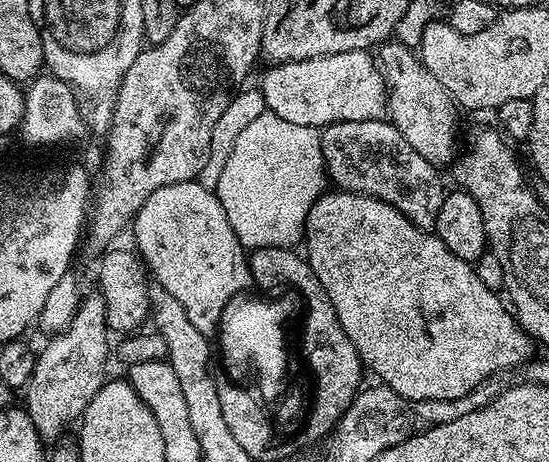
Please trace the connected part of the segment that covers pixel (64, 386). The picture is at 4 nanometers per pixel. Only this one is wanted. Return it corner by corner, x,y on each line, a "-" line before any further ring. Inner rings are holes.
100,295
86,296
66,329
50,336
49,346
36,354
33,376
23,393
23,408
31,423
35,423
35,431
42,441
56,442
56,437
67,425
72,421
73,424
80,422
87,403
91,403
91,399
99,392
106,376
105,360
109,355
111,357
109,340
111,334
103,299

